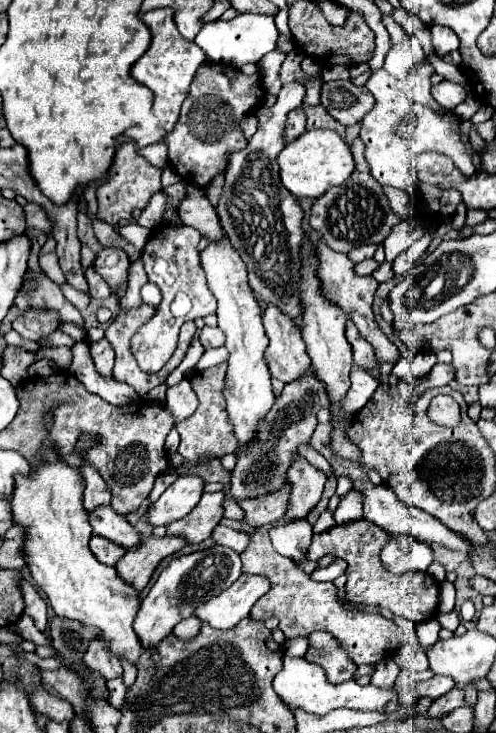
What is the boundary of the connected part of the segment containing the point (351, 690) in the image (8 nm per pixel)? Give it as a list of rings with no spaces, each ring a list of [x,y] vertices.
[[[288,656],[288,666],[282,668],[282,672],[274,678],[274,690],[276,694],[290,706],[290,708],[304,708],[306,712],[324,716],[336,708],[350,708],[350,710],[386,710],[390,702],[398,702],[400,698],[400,688],[394,684],[392,688],[378,688],[374,684],[360,686],[354,680],[344,682],[344,684],[330,684],[324,676],[324,670],[316,664],[306,662],[304,658],[294,658]]]

